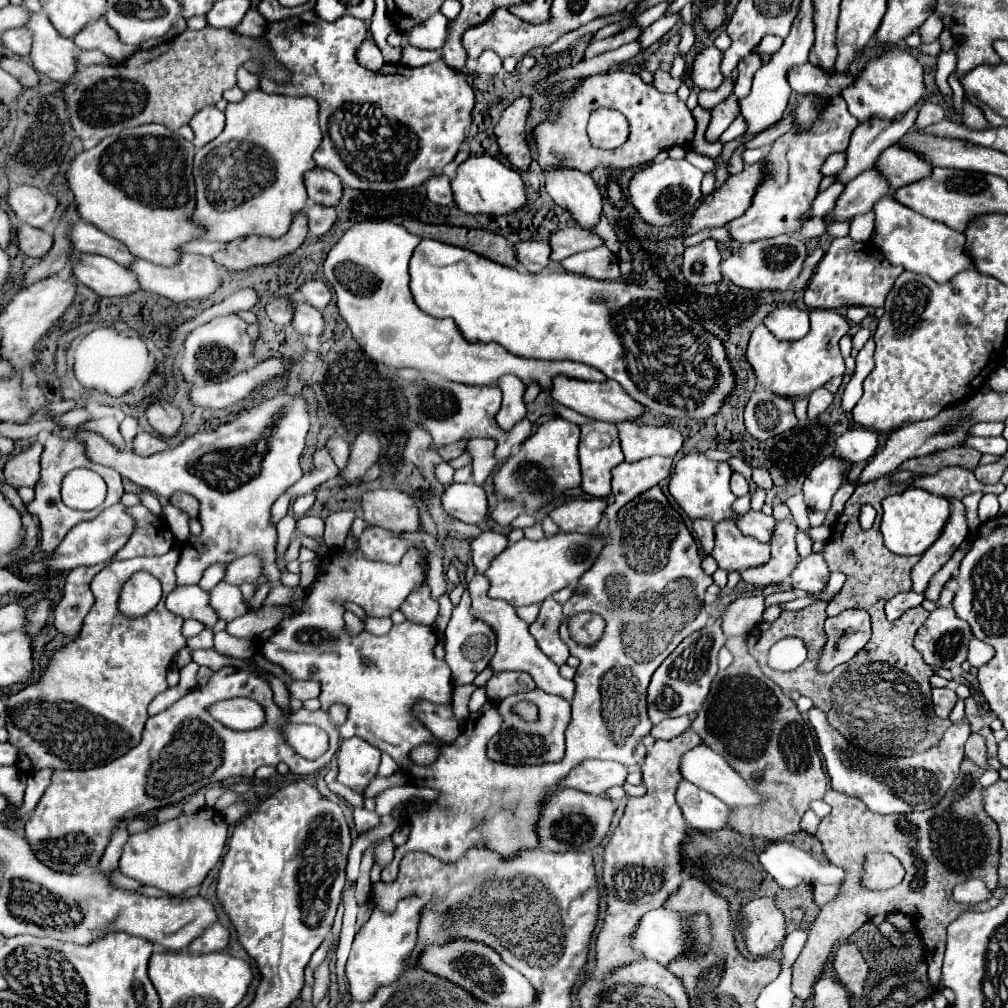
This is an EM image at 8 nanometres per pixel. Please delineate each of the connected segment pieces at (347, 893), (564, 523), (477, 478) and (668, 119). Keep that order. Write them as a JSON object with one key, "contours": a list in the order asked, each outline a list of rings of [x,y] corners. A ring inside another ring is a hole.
{"contours":[[[[353,885],[343,892],[342,902],[344,904],[344,914],[342,918],[342,928],[340,932],[339,945],[336,950],[336,976],[338,976],[338,994],[346,994],[348,978],[346,978],[345,965],[355,937],[355,926],[359,905],[355,898],[355,888]]],[[[600,498],[592,500],[566,500],[558,508],[550,512],[550,518],[558,524],[562,532],[580,532],[588,534],[592,532],[606,508],[606,502]]],[[[474,438],[474,440],[468,440],[466,448],[468,448],[470,456],[472,456],[474,482],[482,484],[498,464],[496,458],[494,458],[496,440],[492,440],[492,438]]],[[[612,70],[602,76],[588,76],[588,78],[580,80],[578,86],[574,86],[570,90],[570,94],[560,102],[560,110],[558,110],[556,118],[544,120],[542,124],[538,124],[532,134],[534,134],[534,142],[538,144],[538,164],[540,166],[570,166],[570,168],[578,168],[582,172],[592,172],[600,164],[602,166],[616,166],[622,170],[640,168],[640,166],[652,162],[652,158],[658,152],[668,150],[674,144],[676,146],[690,146],[690,142],[694,138],[694,128],[696,128],[696,122],[694,122],[690,110],[676,94],[658,92],[654,86],[642,82],[642,78],[638,74],[630,74],[624,70]],[[596,108],[614,108],[614,110],[620,110],[628,118],[628,122],[630,122],[628,144],[624,144],[616,150],[594,150],[592,148],[588,134],[586,134],[586,124],[588,124],[590,112]]]]}

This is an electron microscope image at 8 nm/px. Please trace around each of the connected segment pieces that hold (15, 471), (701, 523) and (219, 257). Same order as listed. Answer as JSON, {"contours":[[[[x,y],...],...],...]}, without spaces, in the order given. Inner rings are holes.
{"contours":[[[[36,442],[28,450],[22,450],[16,456],[10,456],[4,468],[6,482],[12,488],[34,488],[36,482],[40,480],[40,454],[42,454],[42,444]]],[[[694,520],[692,528],[694,528],[704,552],[710,554],[714,548],[714,524],[712,524],[712,520]]],[[[298,214],[290,226],[290,230],[282,238],[262,238],[262,236],[250,236],[250,238],[238,238],[228,244],[224,252],[216,254],[216,264],[226,270],[246,270],[254,266],[272,264],[288,254],[292,254],[300,244],[304,242],[308,234],[308,220],[306,214]]]]}

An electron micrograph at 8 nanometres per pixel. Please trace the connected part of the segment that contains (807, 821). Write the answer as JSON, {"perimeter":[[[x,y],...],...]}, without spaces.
{"perimeter":[[[806,810],[804,816],[802,816],[802,822],[800,822],[800,828],[804,832],[808,832],[808,834],[814,834],[816,828],[818,828],[818,824],[820,824],[820,818],[812,810]]]}

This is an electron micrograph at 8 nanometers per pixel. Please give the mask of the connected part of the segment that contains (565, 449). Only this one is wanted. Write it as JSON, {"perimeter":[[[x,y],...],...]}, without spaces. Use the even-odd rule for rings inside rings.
{"perimeter":[[[552,418],[538,426],[516,454],[508,456],[502,468],[494,474],[494,494],[502,498],[520,498],[526,512],[534,512],[546,506],[550,500],[560,498],[564,490],[580,486],[578,464],[578,438],[580,428],[564,418]]]}

